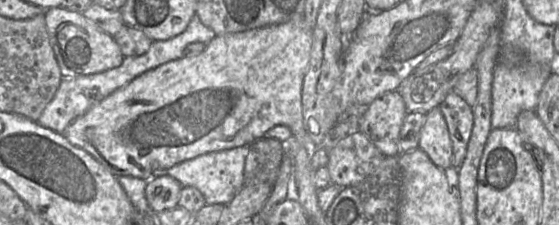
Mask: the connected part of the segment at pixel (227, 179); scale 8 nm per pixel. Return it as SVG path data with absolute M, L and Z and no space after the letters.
M247 146L208 152L193 159L180 162L168 169L153 171L153 177L168 175L176 179L182 187L198 189L207 205L227 205L234 196L244 187L244 165L248 153Z

